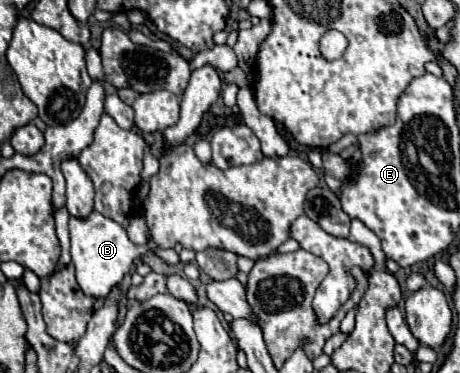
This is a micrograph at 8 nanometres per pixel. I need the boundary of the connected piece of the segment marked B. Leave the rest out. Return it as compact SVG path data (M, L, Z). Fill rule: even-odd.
M91 211L91 215L87 219L79 219L79 217L69 217L69 231L71 231L71 257L73 257L73 265L77 271L77 283L79 287L87 293L93 295L97 299L103 299L113 285L121 283L123 277L129 273L131 263L135 261L135 257L139 257L141 253L145 253L143 247L135 245L129 237L127 231L121 229L121 225L117 225L113 219L101 215L99 211Z

